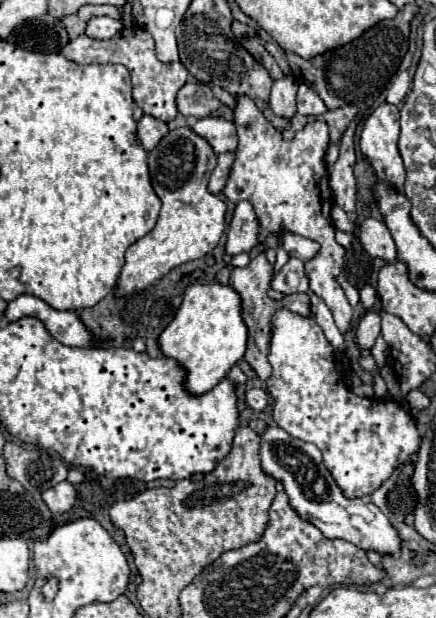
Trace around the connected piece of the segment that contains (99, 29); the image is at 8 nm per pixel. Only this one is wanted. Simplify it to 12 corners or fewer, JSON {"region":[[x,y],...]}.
{"region":[[108,16],[90,18],[84,34],[94,40],[112,38],[122,30],[122,20]]}

